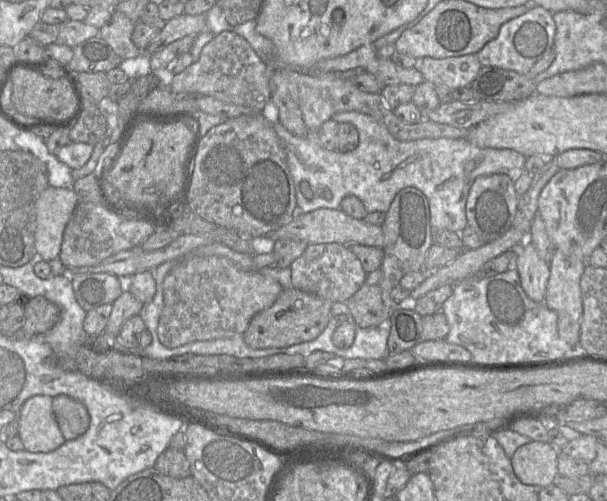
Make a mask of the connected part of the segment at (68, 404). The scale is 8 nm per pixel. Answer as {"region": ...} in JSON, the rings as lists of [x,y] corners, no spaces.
{"region":[[[67,396],[53,397],[52,410],[65,440],[74,440],[83,435],[90,426],[90,415],[81,402]]]}

